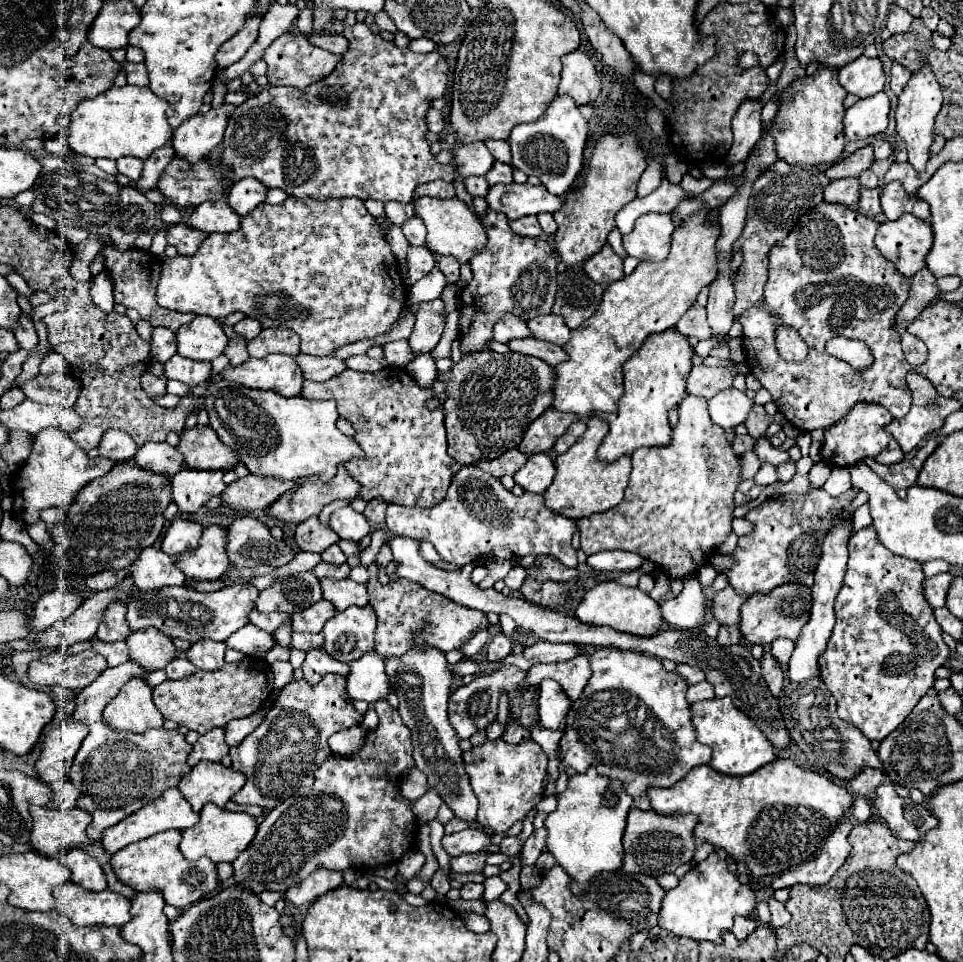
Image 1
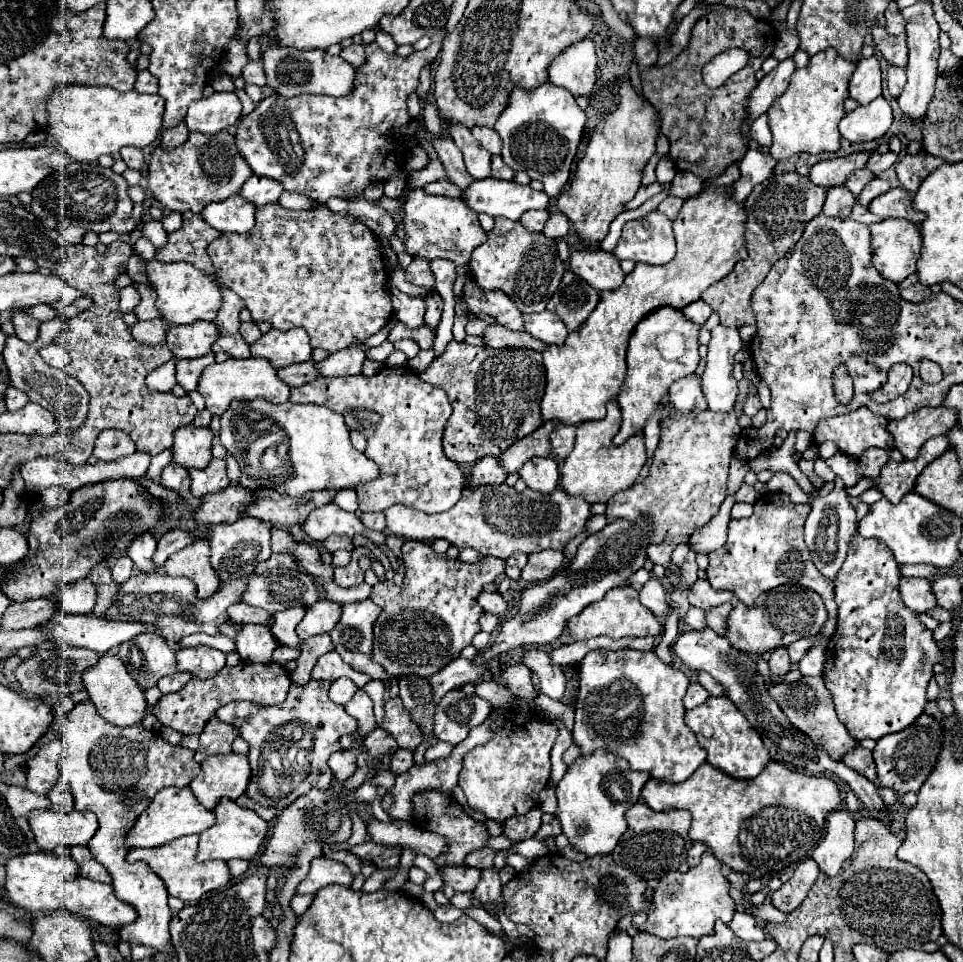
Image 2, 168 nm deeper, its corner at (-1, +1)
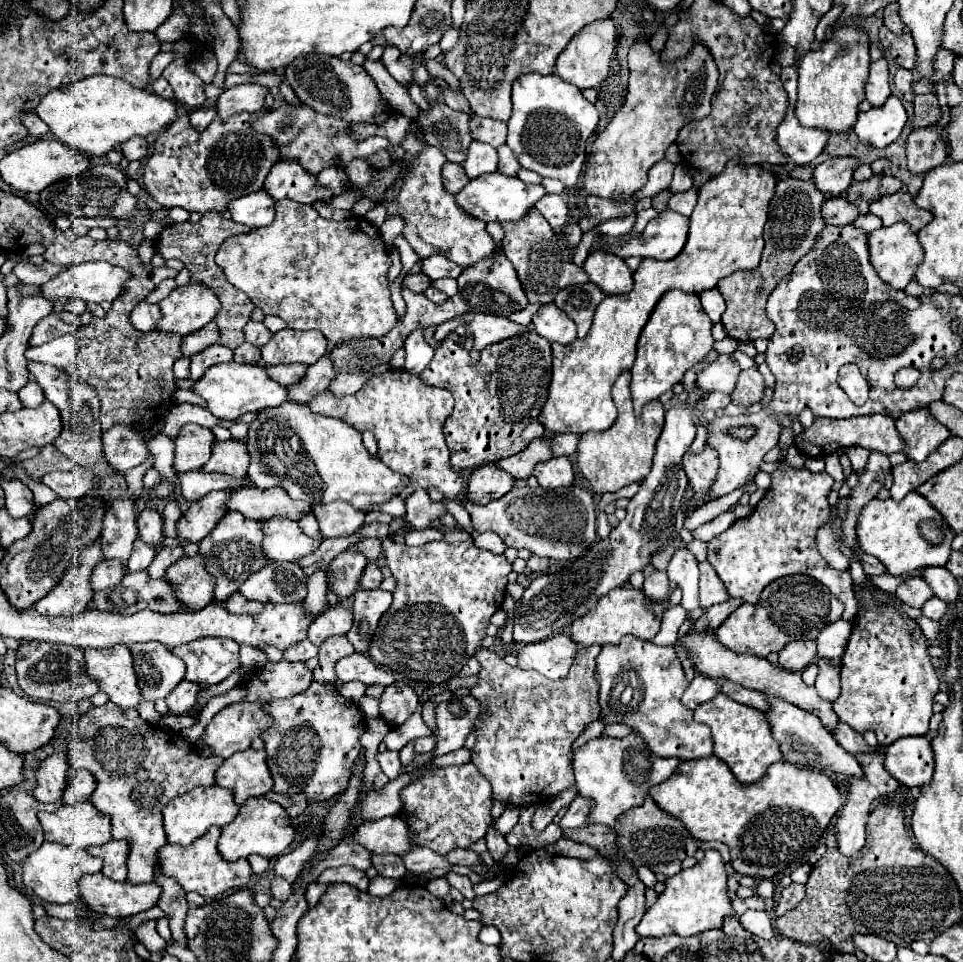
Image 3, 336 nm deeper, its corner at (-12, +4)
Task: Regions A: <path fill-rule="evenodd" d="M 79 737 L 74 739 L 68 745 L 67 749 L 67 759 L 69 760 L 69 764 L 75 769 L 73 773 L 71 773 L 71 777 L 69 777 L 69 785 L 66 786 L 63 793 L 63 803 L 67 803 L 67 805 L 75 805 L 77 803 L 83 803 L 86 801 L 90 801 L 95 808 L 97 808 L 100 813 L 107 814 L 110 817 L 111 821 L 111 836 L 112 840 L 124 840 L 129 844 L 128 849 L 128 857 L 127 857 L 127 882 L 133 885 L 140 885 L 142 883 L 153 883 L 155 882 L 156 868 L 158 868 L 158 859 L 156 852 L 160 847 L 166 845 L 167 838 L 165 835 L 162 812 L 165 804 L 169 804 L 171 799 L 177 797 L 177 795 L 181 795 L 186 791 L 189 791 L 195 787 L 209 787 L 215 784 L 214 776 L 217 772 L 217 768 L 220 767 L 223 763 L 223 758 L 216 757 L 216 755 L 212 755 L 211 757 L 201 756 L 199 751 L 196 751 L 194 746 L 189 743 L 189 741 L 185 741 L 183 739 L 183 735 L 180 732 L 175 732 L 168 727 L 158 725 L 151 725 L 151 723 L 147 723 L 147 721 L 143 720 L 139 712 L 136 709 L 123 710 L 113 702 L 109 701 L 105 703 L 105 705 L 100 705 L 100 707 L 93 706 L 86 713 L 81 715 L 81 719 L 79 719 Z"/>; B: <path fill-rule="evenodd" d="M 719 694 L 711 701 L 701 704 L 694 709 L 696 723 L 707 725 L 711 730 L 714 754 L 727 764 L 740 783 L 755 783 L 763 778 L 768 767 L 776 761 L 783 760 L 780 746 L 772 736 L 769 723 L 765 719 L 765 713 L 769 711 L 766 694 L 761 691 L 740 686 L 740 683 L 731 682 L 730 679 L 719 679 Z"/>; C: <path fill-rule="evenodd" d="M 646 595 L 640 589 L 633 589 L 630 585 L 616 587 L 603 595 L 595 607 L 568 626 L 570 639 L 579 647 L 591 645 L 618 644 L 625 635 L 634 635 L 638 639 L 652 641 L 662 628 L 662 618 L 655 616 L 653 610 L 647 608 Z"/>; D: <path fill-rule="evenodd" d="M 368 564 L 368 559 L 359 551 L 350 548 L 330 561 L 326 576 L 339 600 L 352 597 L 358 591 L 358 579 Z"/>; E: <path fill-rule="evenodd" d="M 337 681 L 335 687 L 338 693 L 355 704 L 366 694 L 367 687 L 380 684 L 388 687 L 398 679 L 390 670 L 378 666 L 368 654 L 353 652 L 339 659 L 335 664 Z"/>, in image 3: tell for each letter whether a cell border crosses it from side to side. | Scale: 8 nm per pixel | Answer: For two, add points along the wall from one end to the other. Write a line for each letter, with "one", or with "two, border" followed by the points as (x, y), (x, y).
A: two, border (75, 769), (85, 768), (94, 777), (95, 787), (90, 794), (90, 800)
B: two, border (719, 692), (723, 692), (734, 700), (752, 706), (764, 713)
C: one
D: one
E: two, border (337, 680), (344, 682), (359, 680), (367, 686)

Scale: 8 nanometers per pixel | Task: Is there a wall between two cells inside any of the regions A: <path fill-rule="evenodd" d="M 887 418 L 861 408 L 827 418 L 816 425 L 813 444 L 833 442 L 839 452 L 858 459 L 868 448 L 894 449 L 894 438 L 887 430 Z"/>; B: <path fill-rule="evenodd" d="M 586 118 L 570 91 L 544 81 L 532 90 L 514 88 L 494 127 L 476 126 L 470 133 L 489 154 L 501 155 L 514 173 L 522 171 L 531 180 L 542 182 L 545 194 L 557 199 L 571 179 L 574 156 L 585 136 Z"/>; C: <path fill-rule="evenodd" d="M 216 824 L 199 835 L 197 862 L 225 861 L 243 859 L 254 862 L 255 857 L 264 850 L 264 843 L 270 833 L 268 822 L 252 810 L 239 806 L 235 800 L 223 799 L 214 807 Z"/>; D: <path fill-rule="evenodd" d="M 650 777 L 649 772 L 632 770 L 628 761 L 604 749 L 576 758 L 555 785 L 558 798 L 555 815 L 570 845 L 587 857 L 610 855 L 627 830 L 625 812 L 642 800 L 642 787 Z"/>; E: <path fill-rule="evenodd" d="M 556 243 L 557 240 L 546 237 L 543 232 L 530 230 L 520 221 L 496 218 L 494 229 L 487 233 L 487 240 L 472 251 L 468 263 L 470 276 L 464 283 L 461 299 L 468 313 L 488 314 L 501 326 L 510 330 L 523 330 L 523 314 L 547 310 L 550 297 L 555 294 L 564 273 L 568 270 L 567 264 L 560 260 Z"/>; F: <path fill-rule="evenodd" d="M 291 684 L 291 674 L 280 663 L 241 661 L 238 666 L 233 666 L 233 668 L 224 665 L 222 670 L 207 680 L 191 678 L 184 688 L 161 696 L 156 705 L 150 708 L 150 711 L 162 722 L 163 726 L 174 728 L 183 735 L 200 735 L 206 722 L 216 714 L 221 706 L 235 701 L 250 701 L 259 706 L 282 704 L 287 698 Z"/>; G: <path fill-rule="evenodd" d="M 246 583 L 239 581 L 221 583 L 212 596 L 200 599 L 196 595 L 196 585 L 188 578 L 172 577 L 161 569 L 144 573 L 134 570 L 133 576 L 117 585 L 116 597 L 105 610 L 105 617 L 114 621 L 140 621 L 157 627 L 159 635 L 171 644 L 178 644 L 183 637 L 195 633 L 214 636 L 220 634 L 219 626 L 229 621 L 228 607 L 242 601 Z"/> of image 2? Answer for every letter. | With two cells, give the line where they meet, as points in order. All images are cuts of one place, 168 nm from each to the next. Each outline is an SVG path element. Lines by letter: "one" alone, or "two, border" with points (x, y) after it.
A: one
B: two, border (493, 127), (493, 130), (500, 139), (501, 154)
C: one
D: one
E: two, border (470, 275), (484, 289), (500, 289), (523, 313)
F: one
G: one

